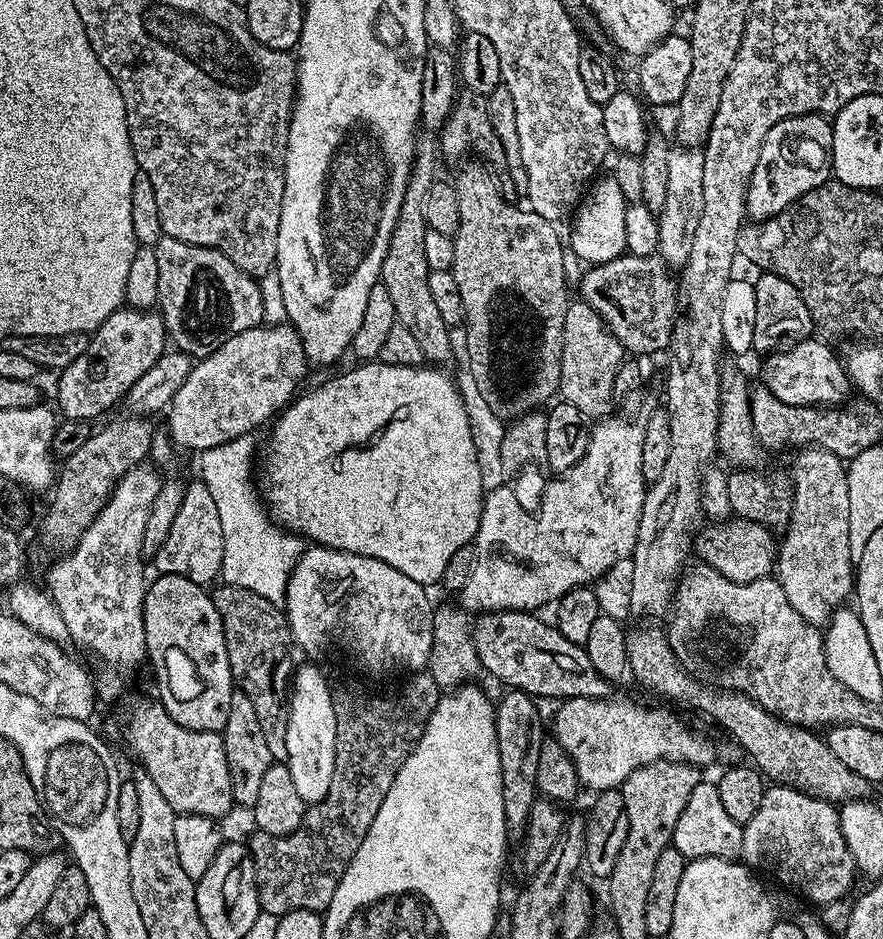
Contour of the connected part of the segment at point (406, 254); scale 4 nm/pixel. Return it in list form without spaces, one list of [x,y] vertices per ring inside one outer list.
[[[416,182],[409,184],[392,241],[383,262],[380,263],[379,283],[386,286],[386,294],[390,294],[390,302],[394,302],[397,321],[404,324],[406,330],[414,334],[414,338],[418,338],[425,357],[432,358],[447,354],[450,328],[439,313],[429,288],[430,271],[426,254],[423,253],[423,236],[426,229],[421,208],[423,197],[421,185],[418,186]]]

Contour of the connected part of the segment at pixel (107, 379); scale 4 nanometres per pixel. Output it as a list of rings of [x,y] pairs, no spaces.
[[[122,306],[110,314],[88,341],[88,369],[80,372],[81,365],[75,363],[59,373],[60,385],[56,388],[59,411],[64,411],[72,420],[92,420],[107,408],[114,407],[123,396],[131,393],[138,378],[142,378],[142,374],[146,374],[146,370],[150,370],[166,351],[164,336],[166,340],[164,317],[159,311]]]

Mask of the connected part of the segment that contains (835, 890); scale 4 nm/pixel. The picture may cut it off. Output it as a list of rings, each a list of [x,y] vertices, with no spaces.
[[[772,786],[765,791],[758,814],[743,825],[743,830],[743,863],[749,866],[760,863],[769,868],[782,883],[797,888],[801,897],[809,896],[813,905],[834,903],[851,886],[854,865],[840,832],[837,805],[808,796],[796,788]]]

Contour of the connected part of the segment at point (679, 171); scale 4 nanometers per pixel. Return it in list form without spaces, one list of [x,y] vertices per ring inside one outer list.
[[[698,143],[669,147],[666,162],[666,206],[658,214],[660,228],[659,255],[672,266],[683,266],[694,250],[694,234],[702,218],[702,166],[704,149]]]

